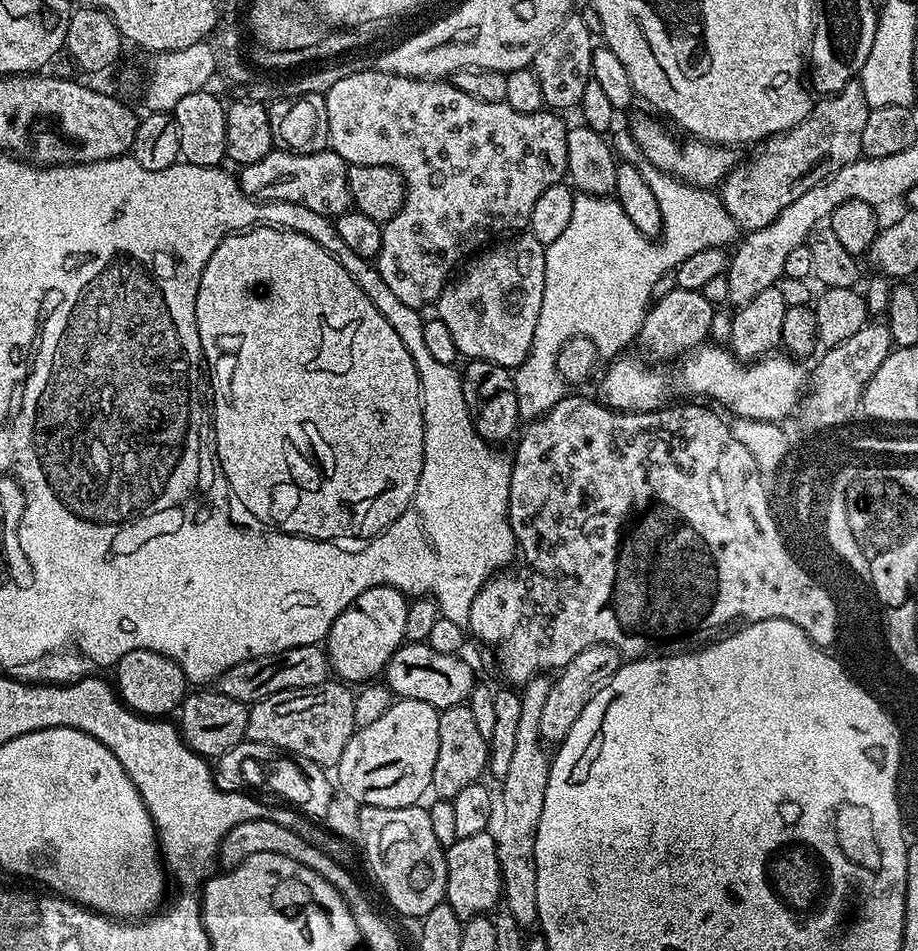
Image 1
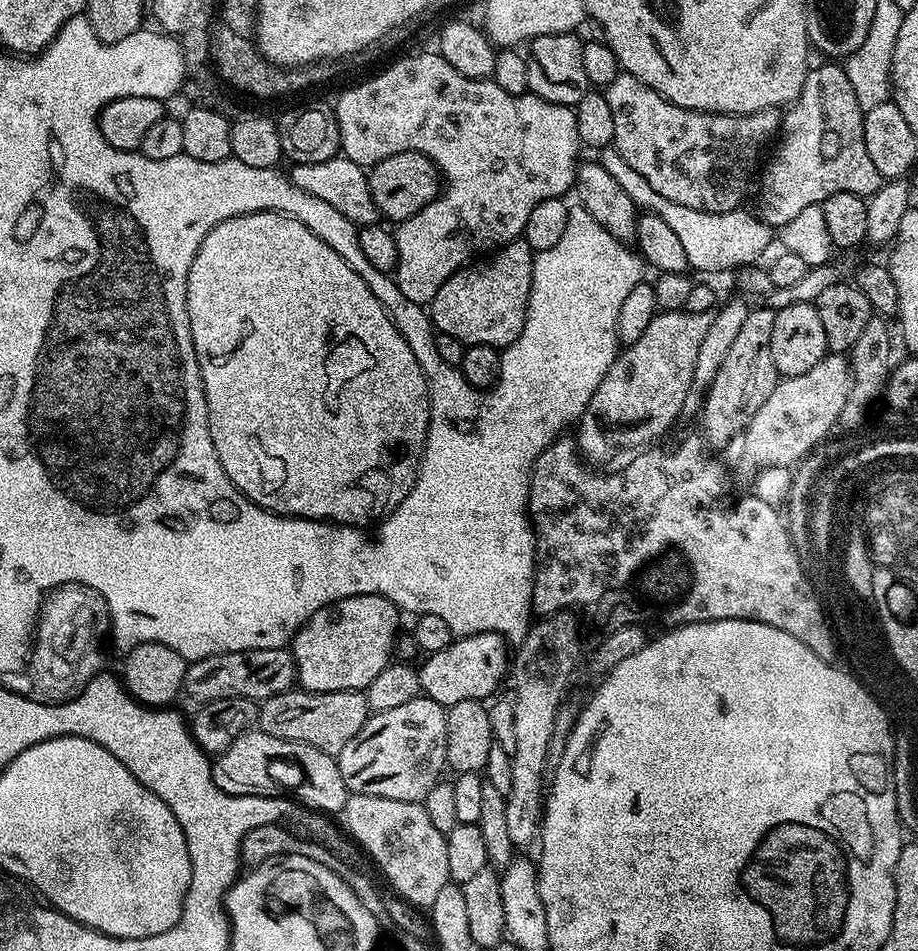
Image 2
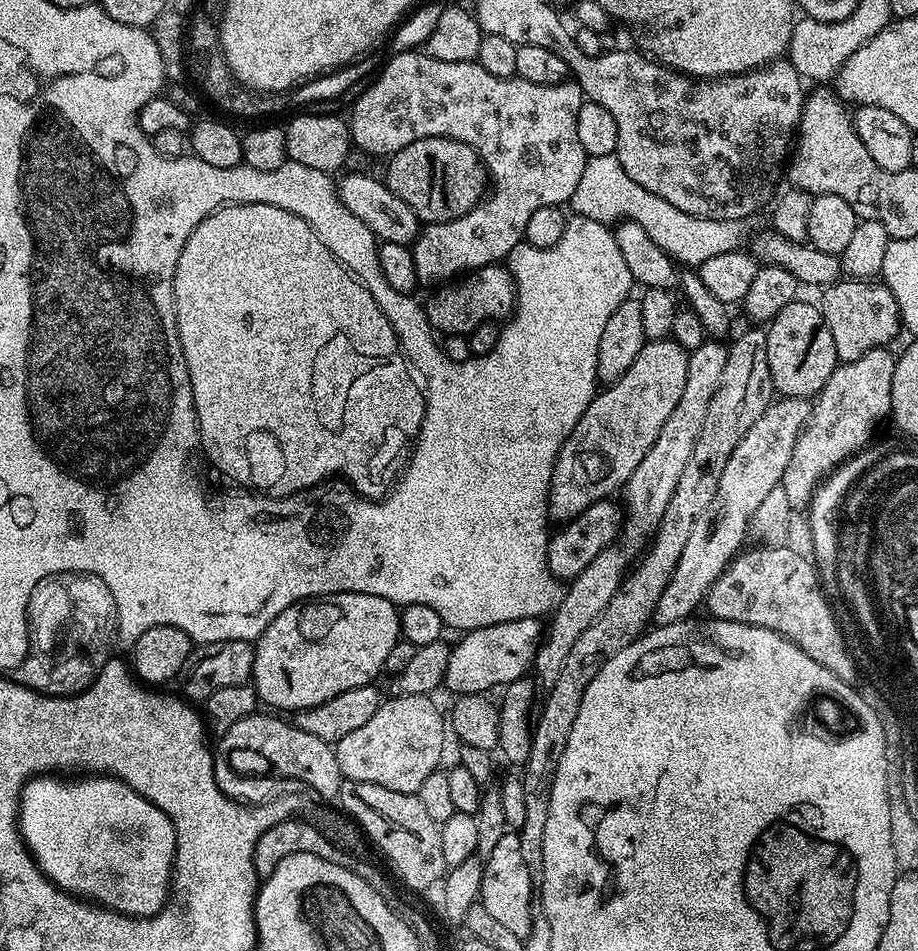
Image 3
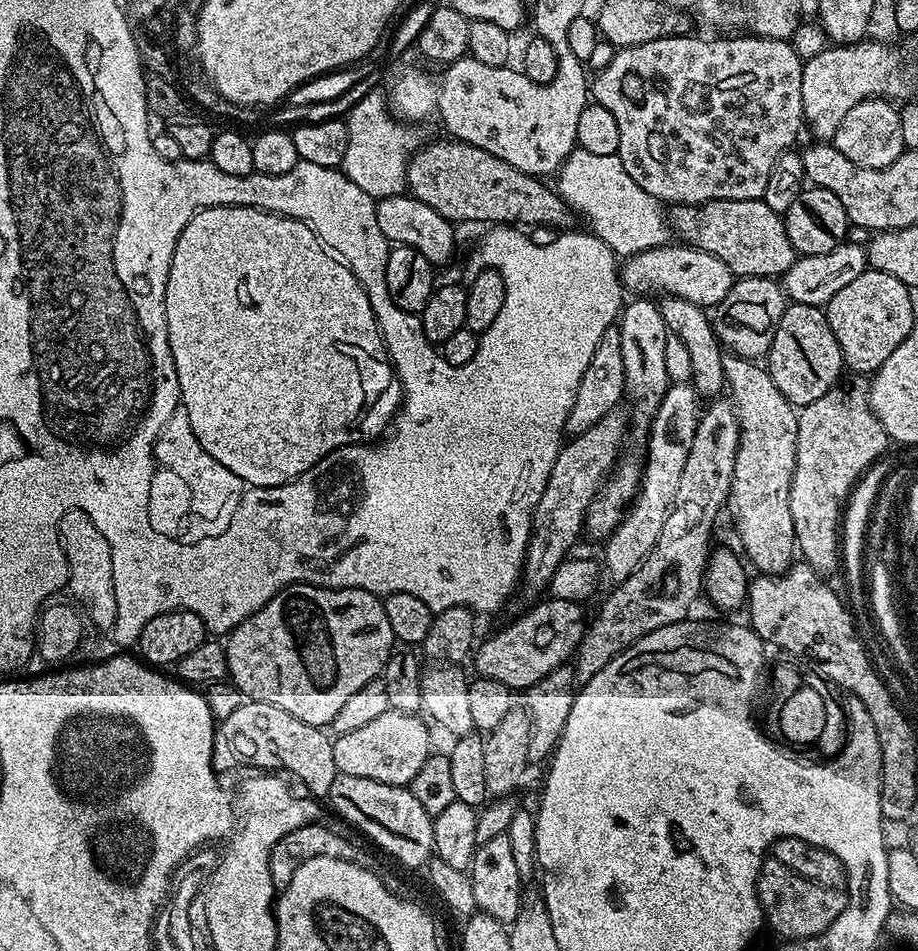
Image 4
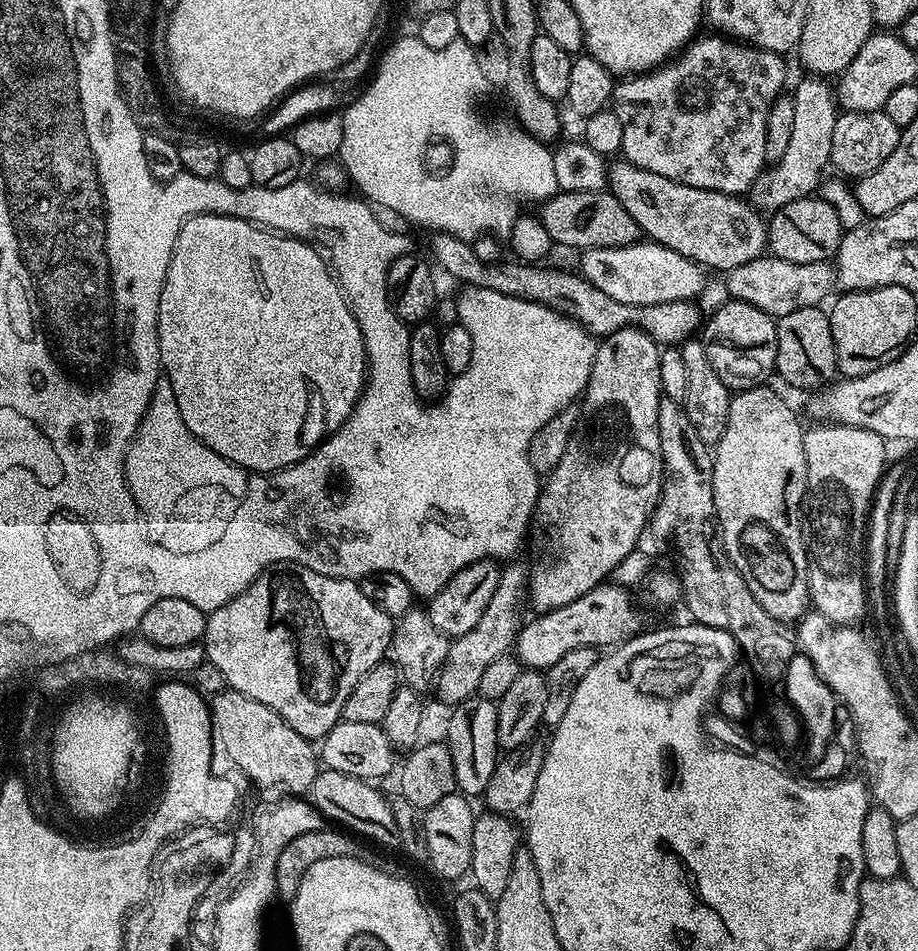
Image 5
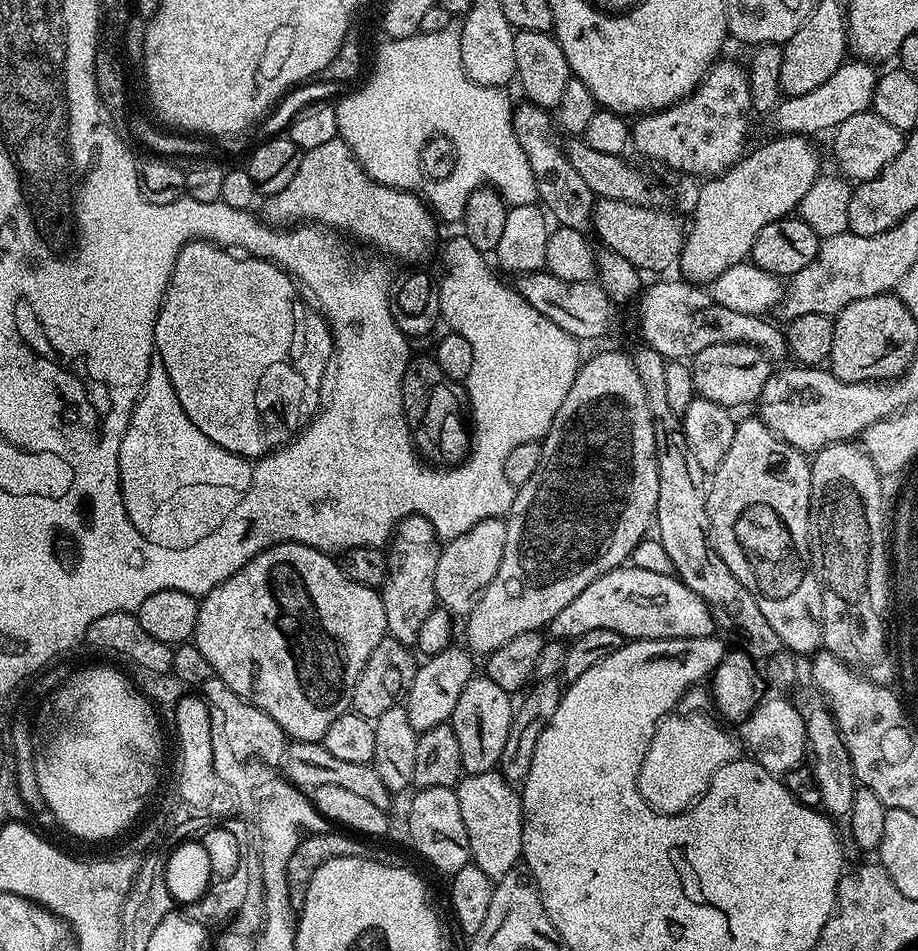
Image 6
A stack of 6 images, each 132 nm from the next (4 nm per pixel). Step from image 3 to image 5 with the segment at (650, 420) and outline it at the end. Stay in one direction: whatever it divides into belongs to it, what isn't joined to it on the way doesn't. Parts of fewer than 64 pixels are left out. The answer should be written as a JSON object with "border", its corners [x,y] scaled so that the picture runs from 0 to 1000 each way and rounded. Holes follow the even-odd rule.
{"border":[[[562,591],[548,594],[542,620],[538,629],[534,629],[534,637],[529,637],[529,646],[525,646],[521,658],[516,658],[516,662],[508,662],[508,667],[491,674],[488,691],[485,692],[473,718],[474,731],[490,741],[502,740],[503,737],[520,731],[529,700],[534,700],[538,692],[554,689],[556,682],[561,678],[562,668],[569,659],[566,638],[573,635],[575,626],[576,598],[572,594],[570,597],[566,593],[558,592]]]}

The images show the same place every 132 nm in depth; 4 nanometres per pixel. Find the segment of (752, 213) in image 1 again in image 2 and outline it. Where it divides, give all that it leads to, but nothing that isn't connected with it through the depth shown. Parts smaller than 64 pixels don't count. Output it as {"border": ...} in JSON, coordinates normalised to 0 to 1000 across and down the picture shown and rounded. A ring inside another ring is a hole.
{"border":[[[911,65],[898,66],[902,67],[881,70],[869,103],[857,110],[850,128],[850,157],[840,161],[841,169],[839,164],[837,178],[834,172],[827,190],[826,226],[843,242],[863,232],[869,221],[897,216],[898,210],[908,204],[925,202],[947,208],[961,195],[952,170],[948,170],[948,162],[943,162],[942,115],[937,113],[935,103],[930,103],[930,90],[926,90],[919,70]]]}

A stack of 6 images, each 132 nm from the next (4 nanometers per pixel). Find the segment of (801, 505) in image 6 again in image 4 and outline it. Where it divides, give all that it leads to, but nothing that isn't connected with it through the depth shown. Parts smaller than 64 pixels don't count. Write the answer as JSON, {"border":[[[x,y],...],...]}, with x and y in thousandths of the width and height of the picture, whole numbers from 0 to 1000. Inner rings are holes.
{"border":[[[790,369],[786,376],[790,401],[795,405],[795,420],[802,429],[802,438],[806,449],[806,468],[800,482],[800,503],[794,513],[791,538],[797,542],[802,550],[802,559],[806,563],[806,572],[810,575],[809,584],[814,592],[825,598],[825,603],[843,606],[862,598],[865,581],[868,579],[865,562],[865,545],[861,540],[861,511],[866,498],[867,470],[869,469],[868,430],[843,406],[841,395],[836,386],[825,380],[812,379],[800,370]]]}

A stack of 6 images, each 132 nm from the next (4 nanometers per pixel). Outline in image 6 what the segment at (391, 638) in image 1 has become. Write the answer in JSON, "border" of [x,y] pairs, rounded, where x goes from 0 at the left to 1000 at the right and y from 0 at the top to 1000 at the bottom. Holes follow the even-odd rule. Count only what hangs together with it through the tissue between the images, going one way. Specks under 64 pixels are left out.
{"border":[[[300,572],[297,576],[285,578],[276,589],[268,591],[264,599],[259,599],[251,608],[246,608],[246,612],[229,620],[217,632],[217,636],[211,676],[216,679],[216,683],[220,683],[224,696],[229,696],[233,710],[242,717],[246,717],[246,721],[251,721],[255,730],[281,742],[281,747],[294,751],[294,755],[298,755],[298,759],[307,763],[310,774],[318,778],[332,778],[339,782],[352,779],[355,768],[359,768],[359,759],[364,759],[364,755],[368,755],[374,749],[380,748],[390,709],[394,709],[399,692],[403,692],[407,679],[412,679],[412,675],[416,675],[422,666],[415,624],[407,618],[390,616],[390,612],[377,608],[369,592],[358,581],[347,580],[332,572]]]}

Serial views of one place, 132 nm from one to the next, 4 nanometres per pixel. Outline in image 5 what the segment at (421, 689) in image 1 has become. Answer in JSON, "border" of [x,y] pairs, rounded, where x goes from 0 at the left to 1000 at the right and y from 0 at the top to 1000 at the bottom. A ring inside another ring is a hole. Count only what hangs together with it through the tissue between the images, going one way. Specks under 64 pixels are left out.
{"border":[[[659,612],[645,618],[634,629],[625,629],[617,637],[600,639],[598,644],[581,647],[581,652],[568,659],[562,668],[560,689],[575,705],[595,705],[608,692],[631,681],[661,682],[688,672],[698,664],[697,644],[688,632],[690,624],[673,614]]]}

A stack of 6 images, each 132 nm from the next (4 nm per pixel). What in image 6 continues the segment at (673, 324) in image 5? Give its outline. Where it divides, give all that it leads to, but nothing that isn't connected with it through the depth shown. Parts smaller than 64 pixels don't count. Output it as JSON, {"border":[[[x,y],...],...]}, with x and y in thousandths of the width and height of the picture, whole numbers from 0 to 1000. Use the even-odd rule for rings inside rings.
{"border":[[[596,284],[572,286],[563,294],[566,295],[561,297],[560,303],[568,313],[582,322],[586,330],[599,334],[603,343],[612,343],[612,347],[617,347],[617,351],[621,351],[629,360],[649,358],[666,347],[667,335],[670,334],[673,324],[654,304],[653,298],[613,295]],[[719,292],[716,299],[710,299],[700,304],[696,312],[697,320],[697,349],[700,361],[707,362],[717,372],[723,374],[724,380],[744,379],[758,374],[769,364],[782,364],[783,362],[816,362],[827,370],[832,371],[838,379],[849,381],[853,374],[859,373],[858,355],[853,348],[850,349],[831,331],[808,330],[803,327],[793,326],[789,320],[779,320],[775,310],[767,307],[766,302],[757,301],[755,298],[741,294],[728,294],[732,292]]]}

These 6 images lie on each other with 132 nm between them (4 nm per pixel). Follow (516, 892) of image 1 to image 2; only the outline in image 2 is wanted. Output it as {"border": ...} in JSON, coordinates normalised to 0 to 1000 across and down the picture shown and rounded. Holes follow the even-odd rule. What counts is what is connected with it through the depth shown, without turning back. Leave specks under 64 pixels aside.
{"border":[[[619,641],[602,644],[585,651],[573,671],[561,682],[556,694],[556,719],[562,727],[560,747],[560,793],[556,835],[551,839],[552,875],[562,894],[574,887],[583,889],[590,874],[595,844],[595,813],[598,811],[597,785],[603,770],[606,747],[615,735],[619,710],[632,694],[632,665],[627,652]],[[614,732],[614,733],[613,733]],[[593,811],[594,816],[593,816]],[[593,829],[593,830],[592,830]]]}

